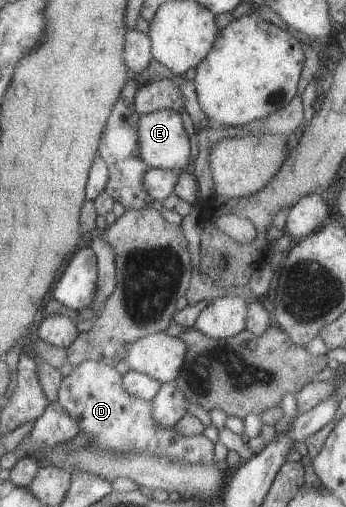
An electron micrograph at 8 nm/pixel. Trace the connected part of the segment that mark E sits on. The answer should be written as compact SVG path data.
M161 109L149 114L140 114L137 119L137 134L140 157L148 168L180 171L187 169L190 144L178 112Z

